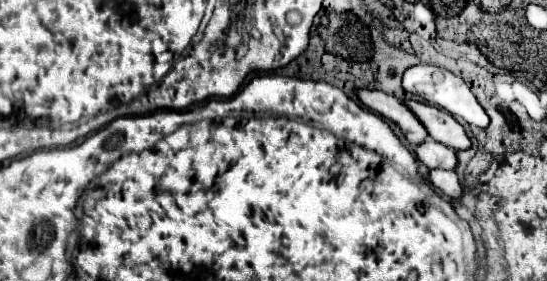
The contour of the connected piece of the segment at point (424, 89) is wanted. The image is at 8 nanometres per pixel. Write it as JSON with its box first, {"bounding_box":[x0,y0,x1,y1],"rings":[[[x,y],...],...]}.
{"bounding_box":[403,65,489,127],"rings":[[[413,65],[405,71],[403,75],[403,89],[407,93],[413,93],[413,95],[419,95],[423,101],[427,103],[433,103],[433,105],[439,105],[443,107],[445,111],[449,111],[453,117],[459,117],[463,119],[465,123],[469,125],[475,125],[475,127],[487,127],[489,125],[489,117],[487,113],[483,111],[483,107],[479,105],[479,101],[475,99],[475,95],[471,93],[471,89],[467,87],[467,83],[453,75],[451,71],[443,69],[443,67],[435,67],[435,65]]]}

